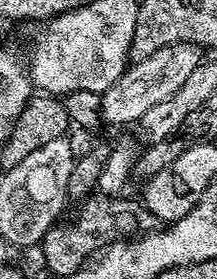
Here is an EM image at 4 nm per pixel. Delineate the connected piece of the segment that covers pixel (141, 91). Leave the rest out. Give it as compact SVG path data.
M177 43L153 52L148 58L134 61L126 67L119 80L101 95L102 121L106 125L109 123L117 126L136 123L153 105L170 99L175 92L179 92L180 86L201 64L201 54L200 47L194 44Z

